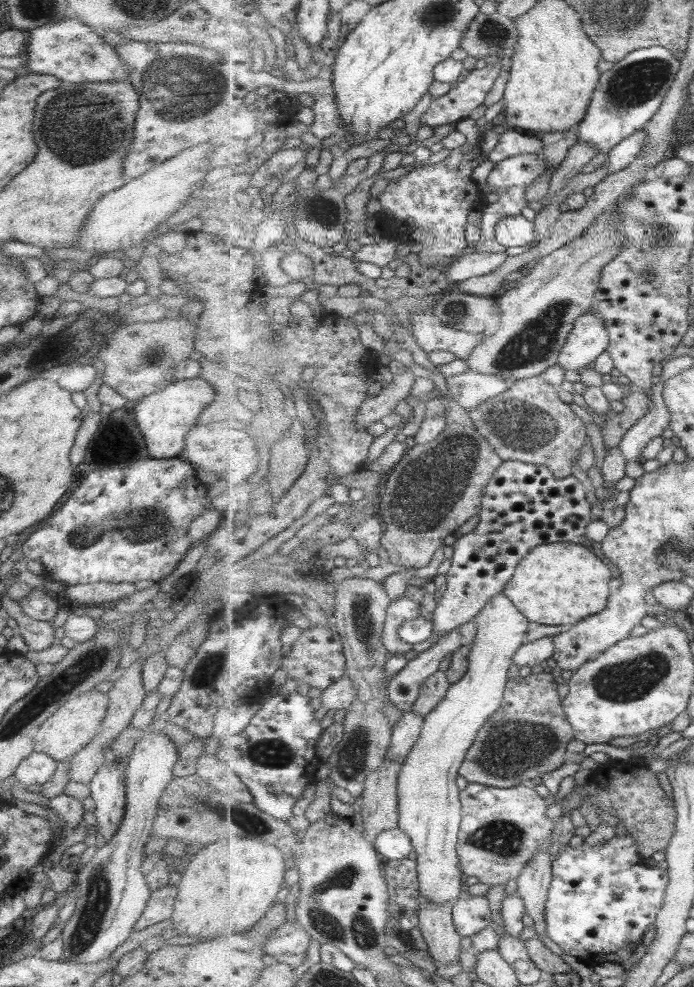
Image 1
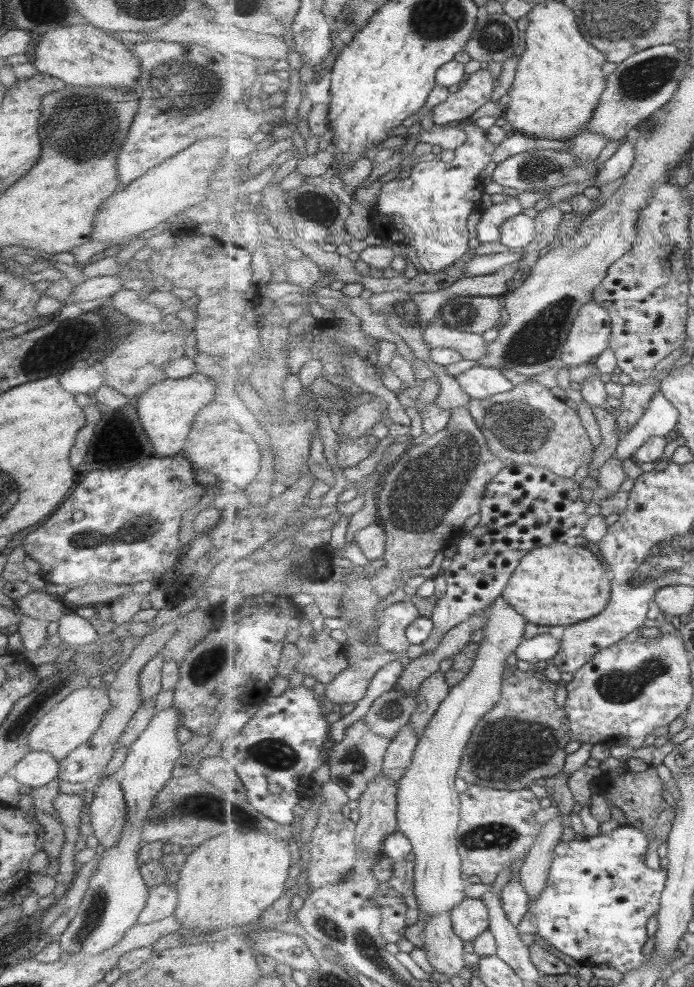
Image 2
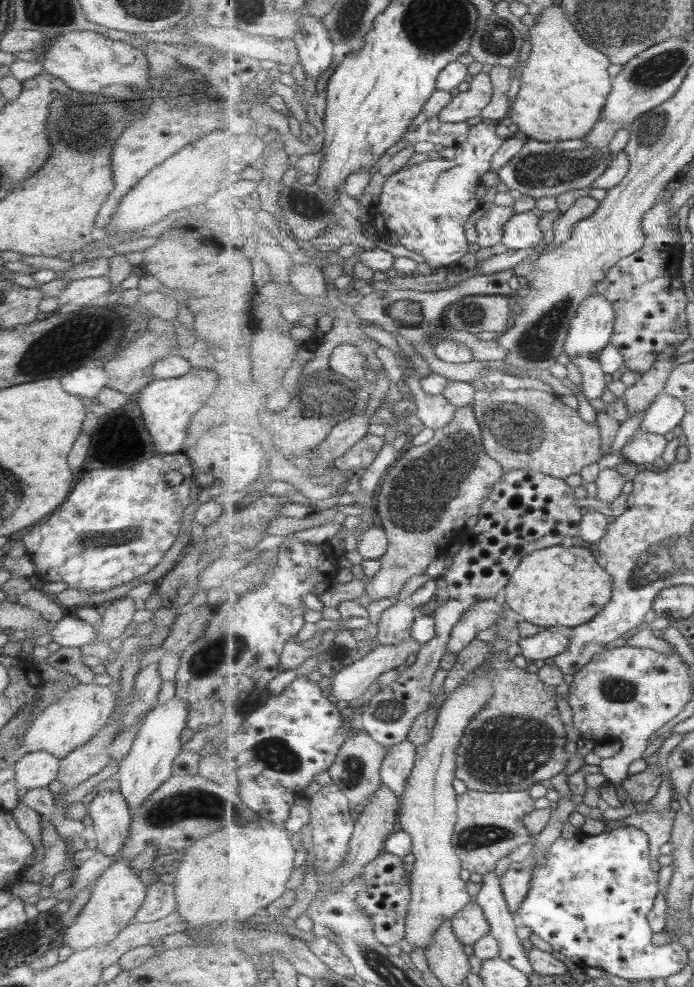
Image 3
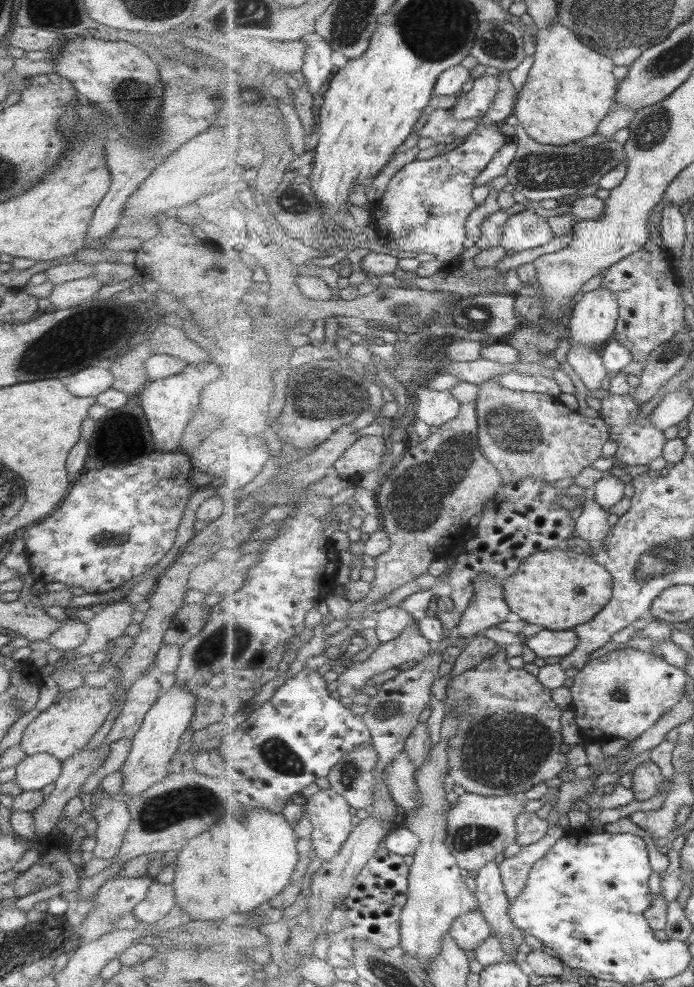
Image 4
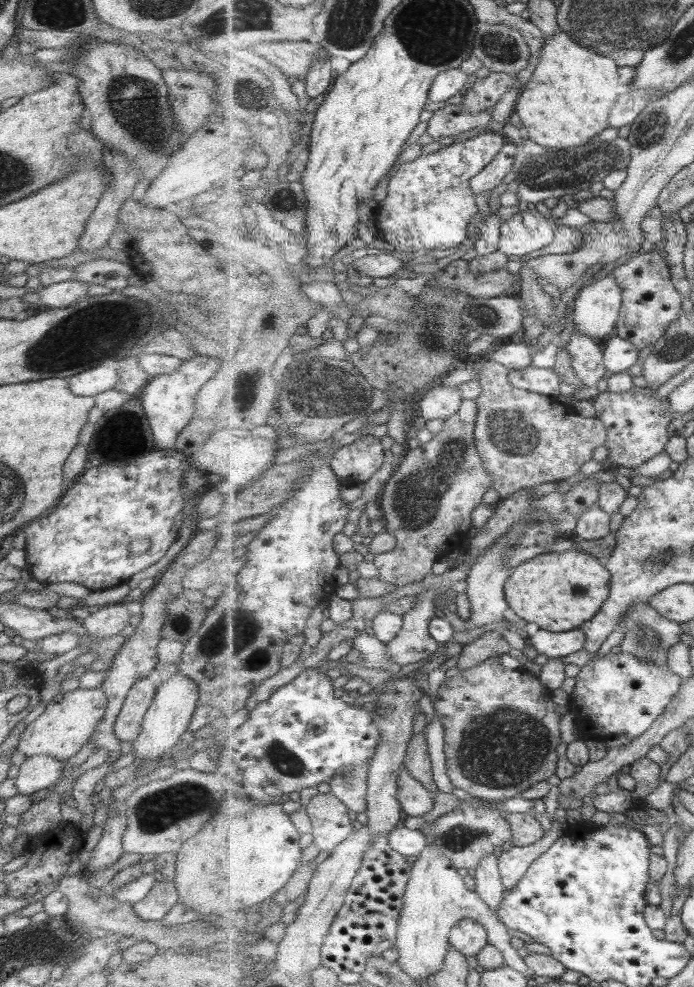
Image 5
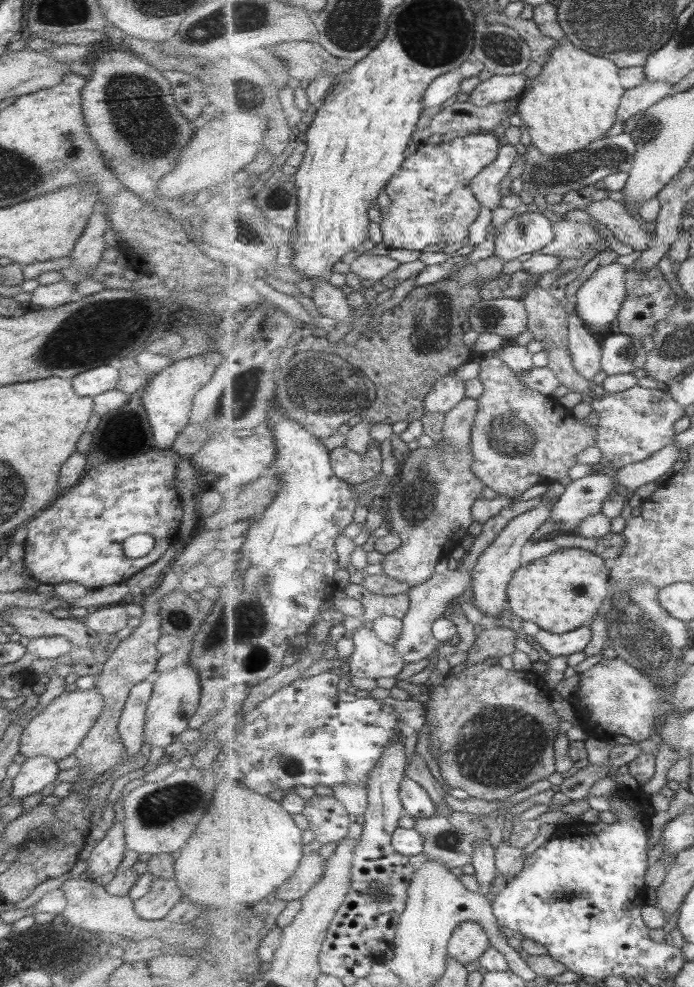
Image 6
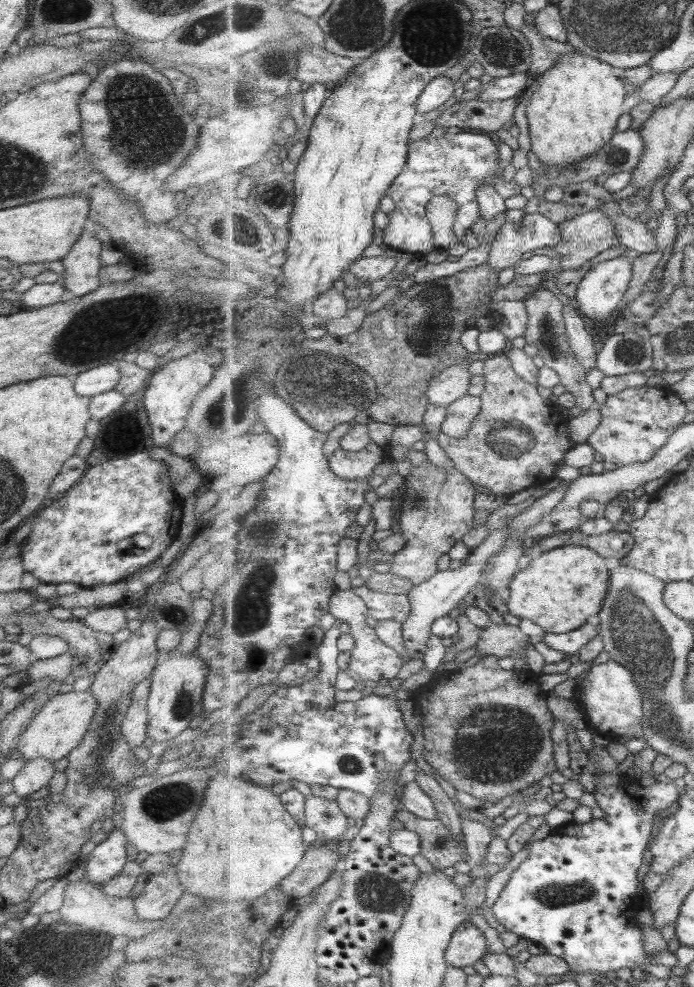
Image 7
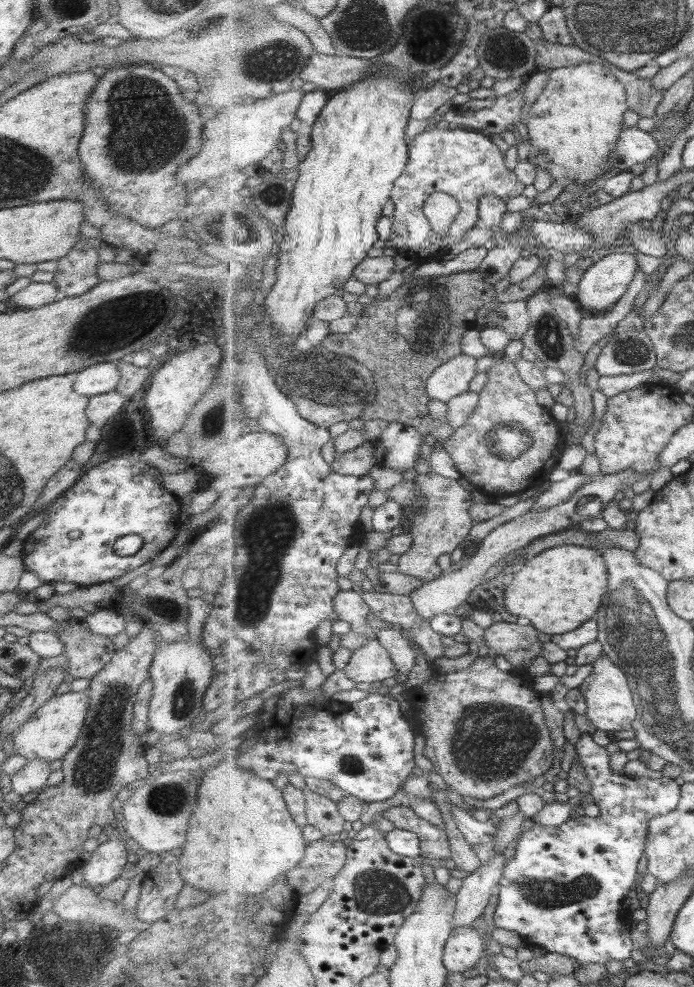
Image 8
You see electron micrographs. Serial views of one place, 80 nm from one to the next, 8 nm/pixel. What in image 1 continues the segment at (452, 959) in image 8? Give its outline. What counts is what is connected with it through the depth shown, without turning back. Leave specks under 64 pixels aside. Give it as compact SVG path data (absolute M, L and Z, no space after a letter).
M466 891L455 900L454 923L461 936L472 937L484 928L493 926L493 912L489 908L489 900L482 896L474 896Z

